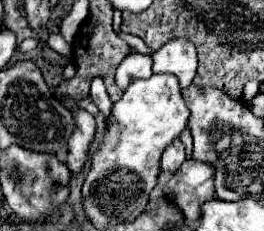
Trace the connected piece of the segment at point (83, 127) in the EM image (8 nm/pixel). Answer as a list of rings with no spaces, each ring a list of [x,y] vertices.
[[[74,110],[72,114],[76,118],[76,130],[68,140],[66,166],[70,168],[70,172],[80,174],[88,160],[88,148],[96,136],[96,122],[94,122],[94,116],[88,114],[86,110]]]

